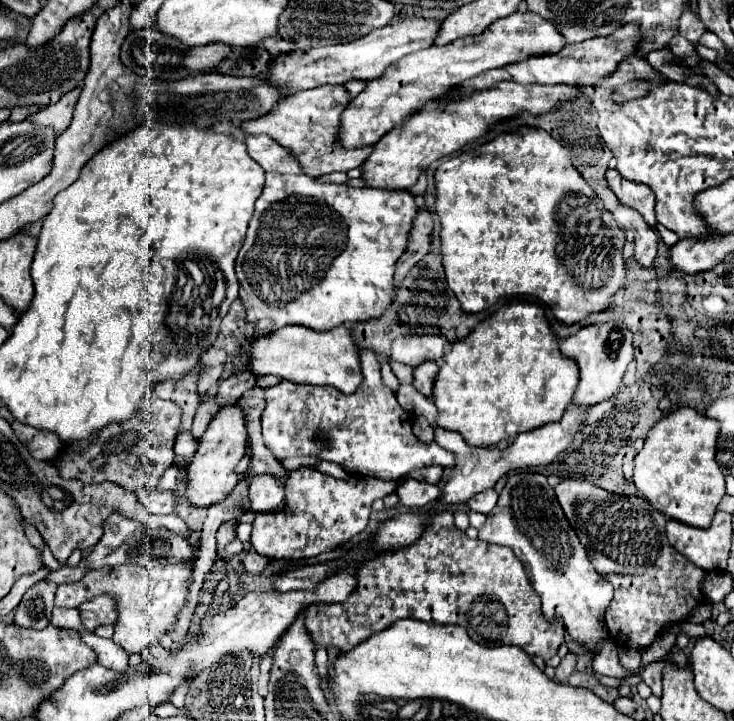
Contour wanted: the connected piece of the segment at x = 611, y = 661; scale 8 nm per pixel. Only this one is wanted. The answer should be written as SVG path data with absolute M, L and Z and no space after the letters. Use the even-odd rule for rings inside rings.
M609 638L605 642L607 646L601 646L599 654L595 654L593 658L593 672L599 676L611 676L611 678L627 678L627 676L639 675L641 668L636 670L627 670L619 664L617 658L617 646L615 642Z

